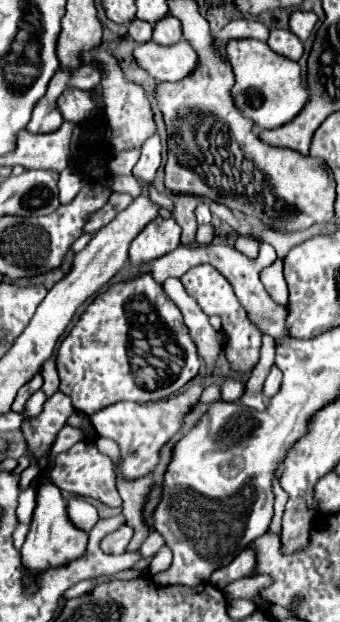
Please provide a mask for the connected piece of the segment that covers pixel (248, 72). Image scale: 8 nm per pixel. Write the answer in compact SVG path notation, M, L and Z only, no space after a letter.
M232 40L228 44L228 60L236 76L232 88L234 102L244 116L254 120L260 130L280 128L302 112L308 100L308 88L302 84L302 68L298 62L276 54L260 40Z

